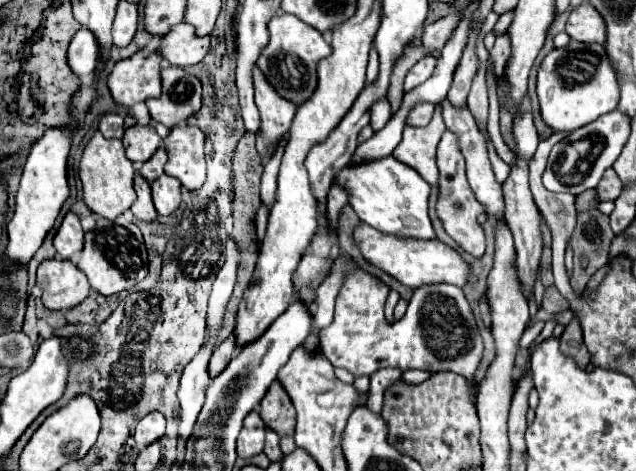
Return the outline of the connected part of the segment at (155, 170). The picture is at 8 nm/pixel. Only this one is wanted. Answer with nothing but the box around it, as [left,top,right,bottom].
[139,146,167,182]

